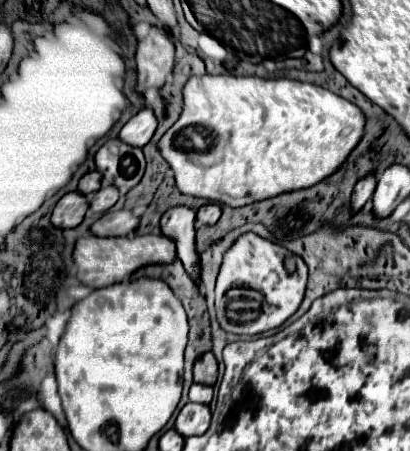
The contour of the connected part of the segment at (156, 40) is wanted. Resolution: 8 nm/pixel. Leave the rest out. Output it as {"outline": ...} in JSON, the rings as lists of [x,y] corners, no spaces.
{"outline":[[[151,27],[149,35],[139,41],[135,63],[137,63],[137,93],[145,93],[151,87],[161,89],[175,65],[175,45],[165,29]]]}

